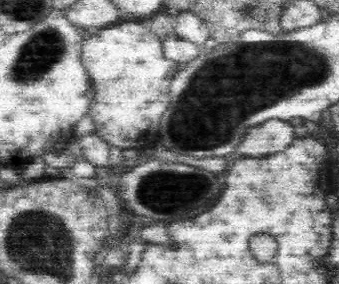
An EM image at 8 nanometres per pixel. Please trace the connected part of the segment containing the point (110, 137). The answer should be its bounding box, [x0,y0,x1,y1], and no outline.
[81,21,183,148]

